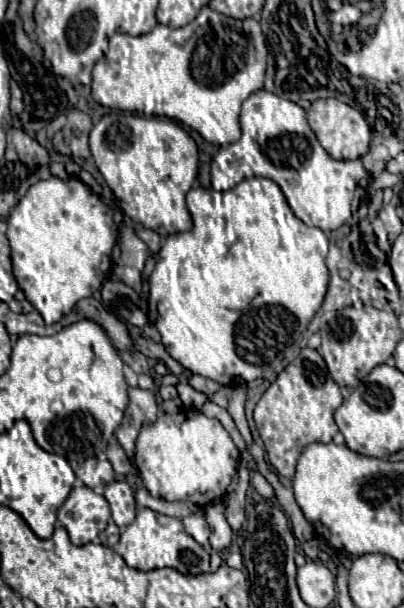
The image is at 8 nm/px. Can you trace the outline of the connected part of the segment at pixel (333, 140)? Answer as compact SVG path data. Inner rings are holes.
M323 99L323 101L313 101L311 109L307 111L309 125L313 133L317 135L321 147L333 157L333 159L359 159L369 151L371 141L371 127L363 119L363 115L357 109L351 109L343 101L335 99Z

